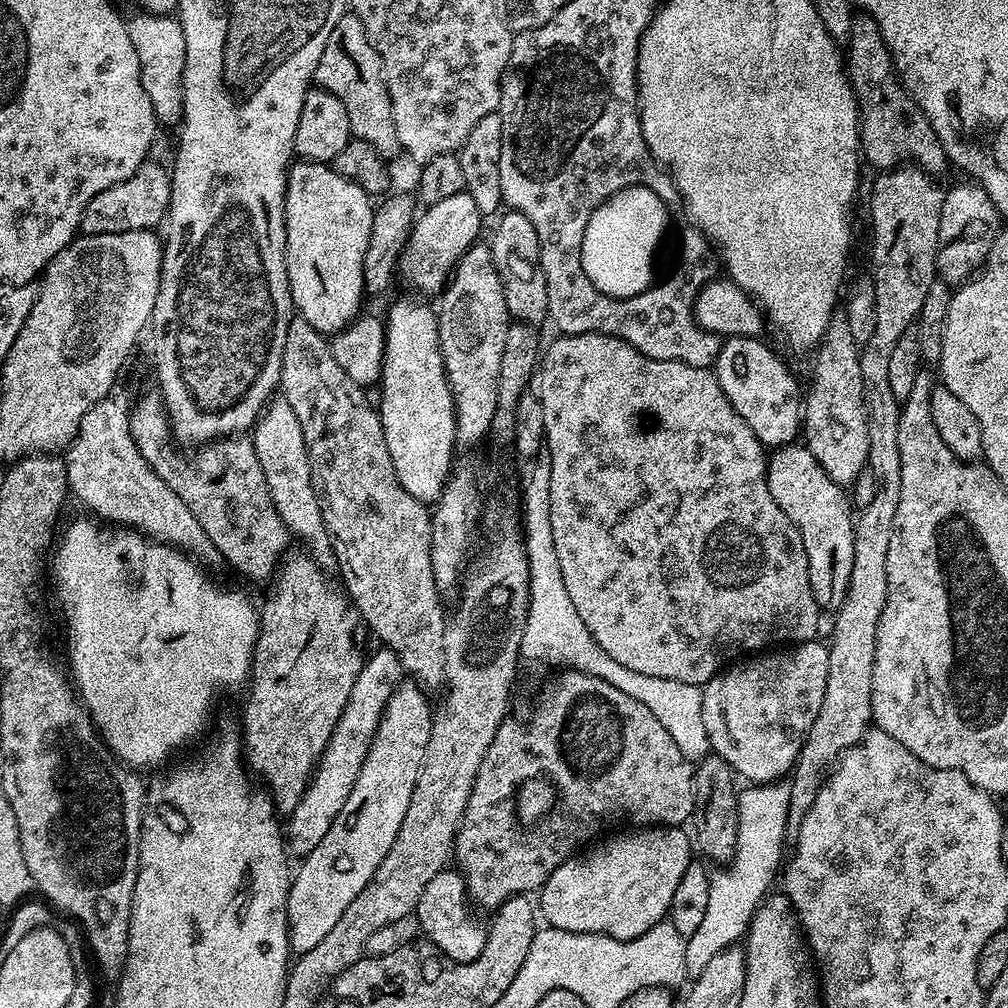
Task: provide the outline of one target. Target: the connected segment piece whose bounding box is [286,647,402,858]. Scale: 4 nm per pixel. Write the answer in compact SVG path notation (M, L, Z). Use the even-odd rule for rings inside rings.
M381 647L380 652L365 659L364 666L354 682L354 690L342 710L336 723L334 734L320 756L320 763L312 773L312 783L302 794L298 806L286 820L286 840L293 853L303 858L308 855L322 838L326 838L326 830L334 826L334 818L338 818L338 810L346 806L346 798L350 798L350 790L354 790L354 782L358 782L358 774L362 770L362 762L372 745L374 734L378 730L380 720L384 717L384 707L392 696L392 690L402 680L400 660L389 648Z

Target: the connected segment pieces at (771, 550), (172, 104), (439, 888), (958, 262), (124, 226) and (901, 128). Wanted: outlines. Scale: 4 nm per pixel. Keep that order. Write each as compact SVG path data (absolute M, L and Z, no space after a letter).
M591 332L590 334L578 334L577 336L557 335L557 340L552 345L545 347L542 352L542 359L538 365L538 384L540 389L538 395L542 402L542 422L546 433L546 454L550 458L550 530L554 533L554 554L558 554L558 566L562 569L562 582L566 582L566 594L570 594L570 602L574 602L574 610L578 610L578 618L586 622L586 630L590 630L592 637L614 658L616 662L622 662L622 666L630 666L632 670L638 670L638 674L647 676L657 676L658 678L670 678L678 682L687 684L705 685L711 676L716 675L725 667L727 658L731 652L744 652L740 654L756 654L761 650L771 649L773 646L795 646L802 644L806 640L817 639L816 631L820 628L820 615L822 609L816 603L812 587L808 581L808 559L806 550L802 542L802 534L794 526L790 518L774 502L774 494L770 494L768 485L768 461L766 459L766 449L761 444L760 439L746 426L746 422L734 410L734 406L726 398L722 386L718 382L715 371L712 368L699 368L690 366L686 362L674 362L673 360L655 360L649 356L643 356L637 348L629 346L625 340L620 340L617 336L607 336Z
M143 10L128 16L126 23L130 42L138 54L138 66L142 78L142 90L154 106L157 125L179 125L184 118L184 71L186 70L186 34L175 15L157 16Z
M445 870L434 874L430 882L426 882L426 890L422 890L420 900L416 904L414 920L420 923L427 939L435 944L441 952L452 960L465 964L474 962L482 954L488 941L488 929L472 917L468 909L470 897L468 888L464 885L464 877L456 870Z
M964 182L945 191L942 219L938 221L936 270L939 279L949 286L959 286L987 260L992 244L1002 227L1000 211L990 202L990 194L980 184Z
M145 160L130 178L94 194L94 198L86 202L86 210L82 210L80 219L83 235L146 232L155 229L155 224L167 217L168 208L172 205L172 178L169 169L155 164L154 160Z
M856 14L852 17L852 34L846 41L846 67L852 93L860 108L860 151L876 170L891 170L905 162L923 168L931 176L940 178L950 161L944 153L934 126L922 114L914 98L900 83L892 55L872 16Z

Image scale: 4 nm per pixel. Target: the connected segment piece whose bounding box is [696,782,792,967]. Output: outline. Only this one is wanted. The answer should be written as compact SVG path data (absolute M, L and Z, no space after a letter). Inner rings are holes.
M769 782L759 786L748 786L745 792L743 789L737 795L738 842L730 864L711 873L709 903L706 905L706 915L696 935L699 967L703 967L716 954L733 947L743 939L753 913L769 893L775 876L777 879L784 860L784 831L790 823L788 807L791 793L791 787L787 783Z

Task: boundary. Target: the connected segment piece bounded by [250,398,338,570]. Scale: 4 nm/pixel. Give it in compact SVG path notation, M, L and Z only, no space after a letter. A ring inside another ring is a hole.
M273 398L264 405L264 410L257 418L250 432L254 450L258 454L258 462L262 462L262 470L266 474L266 486L270 486L270 494L278 510L282 522L286 522L289 533L308 543L307 551L312 559L324 570L335 569L338 557L332 550L332 539L324 525L320 503L316 497L316 487L312 484L312 471L306 438L302 434L302 426L298 423L298 414L290 402L283 398Z

